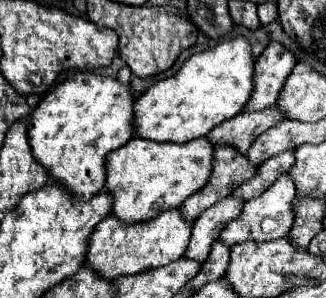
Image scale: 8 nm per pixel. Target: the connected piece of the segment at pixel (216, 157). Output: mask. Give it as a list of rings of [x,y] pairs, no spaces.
[[[217,147],[213,153],[211,179],[203,189],[199,189],[181,205],[181,215],[185,217],[185,221],[193,223],[207,207],[215,205],[223,197],[231,195],[235,187],[249,181],[255,171],[257,167],[249,163],[247,155],[239,153],[233,147]]]

